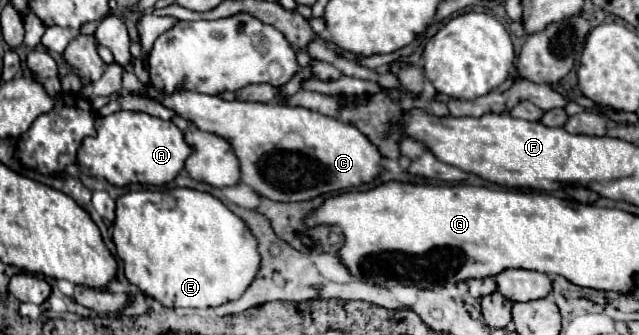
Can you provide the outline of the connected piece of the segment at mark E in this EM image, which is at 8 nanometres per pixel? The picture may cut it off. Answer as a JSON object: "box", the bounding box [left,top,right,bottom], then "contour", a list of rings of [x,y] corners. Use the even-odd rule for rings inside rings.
{"box":[116,188,260,308],"contour":[[[174,188],[168,192],[162,190],[138,190],[138,192],[128,192],[124,196],[120,196],[116,200],[116,250],[118,256],[124,262],[124,274],[126,278],[138,286],[146,296],[160,300],[164,306],[172,306],[172,308],[212,308],[212,306],[220,306],[226,304],[230,300],[238,300],[246,288],[252,284],[252,280],[256,278],[258,270],[260,270],[260,254],[258,254],[258,246],[256,246],[256,236],[252,234],[252,230],[248,230],[248,226],[244,226],[244,220],[240,216],[236,216],[232,210],[228,210],[216,196],[208,194],[208,192],[198,192],[198,190],[190,190],[190,188]],[[166,198],[174,200],[170,204],[162,204]]]}

